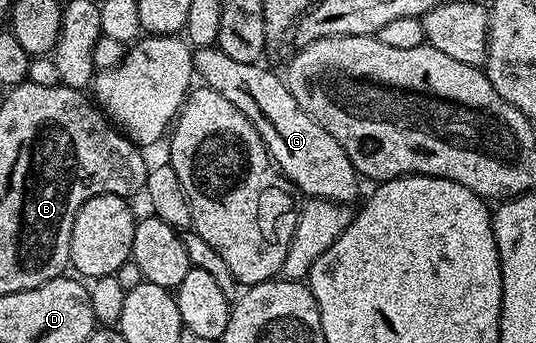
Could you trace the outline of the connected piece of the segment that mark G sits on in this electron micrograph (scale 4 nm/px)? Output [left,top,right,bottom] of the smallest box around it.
[193,47,360,203]

